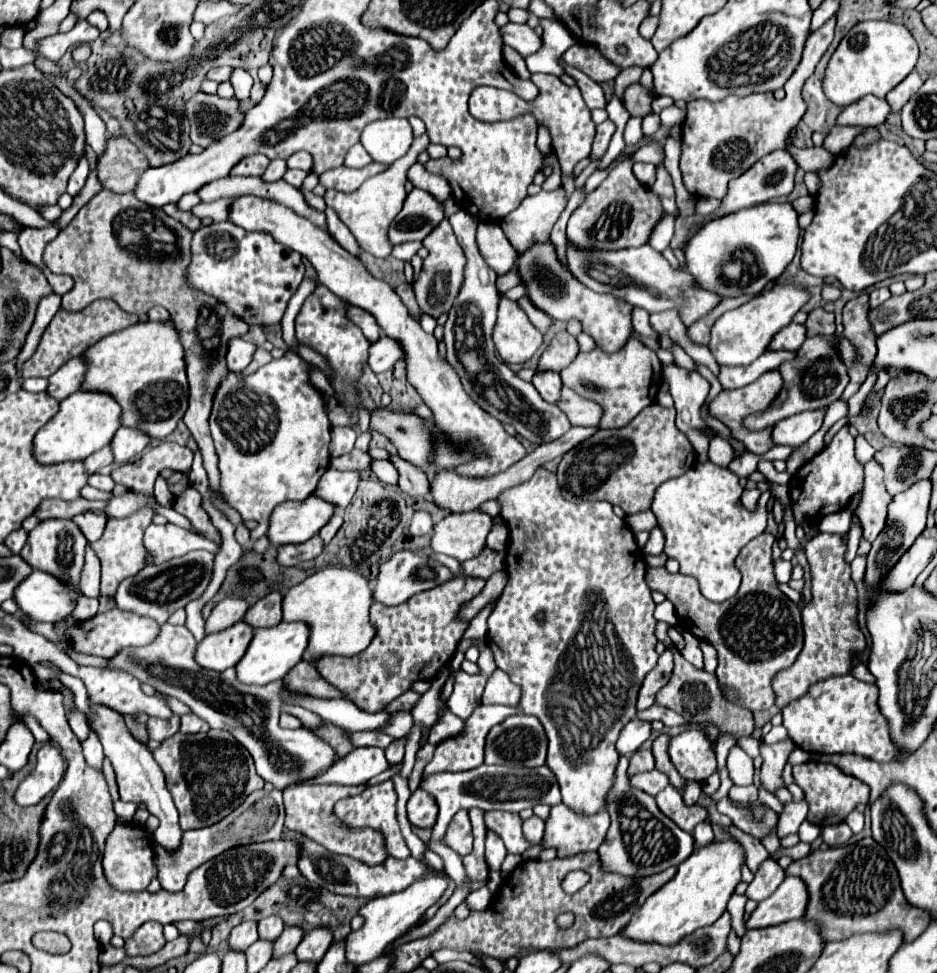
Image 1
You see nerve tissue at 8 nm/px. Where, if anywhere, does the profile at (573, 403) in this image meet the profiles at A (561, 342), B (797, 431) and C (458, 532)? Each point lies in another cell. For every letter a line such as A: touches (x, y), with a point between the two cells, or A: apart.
A: apart
B: apart
C: apart

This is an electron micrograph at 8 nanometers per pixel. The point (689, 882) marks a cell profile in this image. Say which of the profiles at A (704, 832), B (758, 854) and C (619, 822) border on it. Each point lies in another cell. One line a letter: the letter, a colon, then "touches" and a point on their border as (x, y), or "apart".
A: touches (705, 844)
B: touches (740, 846)
C: touches (687, 856)

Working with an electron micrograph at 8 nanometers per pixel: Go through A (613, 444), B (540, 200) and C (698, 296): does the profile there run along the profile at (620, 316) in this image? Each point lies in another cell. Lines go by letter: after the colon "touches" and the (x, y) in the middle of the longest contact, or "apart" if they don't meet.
A: apart
B: touches (534, 244)
C: touches (597, 291)

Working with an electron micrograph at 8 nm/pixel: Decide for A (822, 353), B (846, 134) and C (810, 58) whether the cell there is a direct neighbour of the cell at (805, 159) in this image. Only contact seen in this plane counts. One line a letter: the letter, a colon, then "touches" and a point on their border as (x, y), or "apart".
A: apart
B: touches (828, 150)
C: touches (789, 137)

